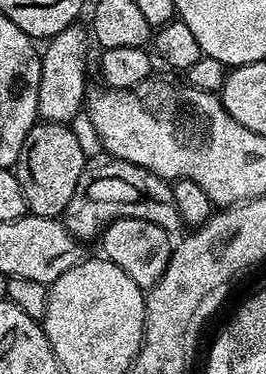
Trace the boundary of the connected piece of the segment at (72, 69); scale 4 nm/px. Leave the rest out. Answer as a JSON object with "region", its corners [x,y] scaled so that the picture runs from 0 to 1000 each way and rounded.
{"region":[[[308,61],[244,72],[177,115],[154,139],[147,249],[139,307],[154,321],[192,321],[211,332],[271,329],[278,313],[308,297],[327,243],[320,246],[320,182],[327,139],[342,120],[342,96]]]}

